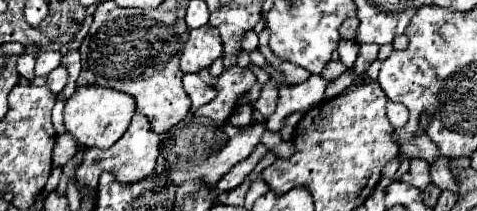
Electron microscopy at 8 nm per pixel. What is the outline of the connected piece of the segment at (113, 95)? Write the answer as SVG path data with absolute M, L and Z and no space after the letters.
M83 86L83 88L77 88L75 94L65 104L65 128L81 146L107 150L125 134L133 114L135 114L133 96L113 88Z

